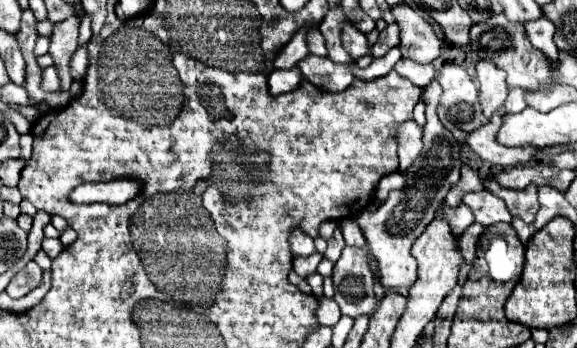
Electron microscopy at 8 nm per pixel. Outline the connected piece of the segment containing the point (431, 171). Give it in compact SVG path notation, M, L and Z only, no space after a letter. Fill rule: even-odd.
M430 82L424 88L424 102L426 102L426 124L424 124L424 148L420 158L408 168L408 186L402 192L392 192L384 204L380 204L374 212L360 212L356 222L366 238L368 254L376 260L378 264L378 282L386 290L400 290L406 292L412 288L418 276L418 266L416 260L410 254L412 244L416 238L424 232L424 226L432 222L436 216L436 210L446 198L448 188L458 182L460 176L460 144L454 140L454 136L442 126L436 108L440 104L440 84Z

